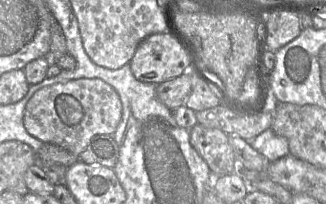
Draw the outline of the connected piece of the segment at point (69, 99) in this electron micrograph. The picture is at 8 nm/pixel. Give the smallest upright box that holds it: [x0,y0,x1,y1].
[24,78,122,156]

